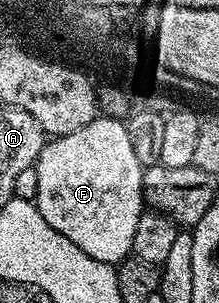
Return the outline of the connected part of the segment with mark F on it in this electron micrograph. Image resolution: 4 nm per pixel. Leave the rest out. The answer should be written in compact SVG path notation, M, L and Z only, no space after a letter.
M97 117L90 125L49 138L35 161L38 175L36 207L46 217L46 225L58 229L62 237L70 237L82 253L90 253L94 261L119 264L132 255L134 229L138 229L138 217L146 210L144 201L144 166L138 161L130 146L127 126L116 117Z

